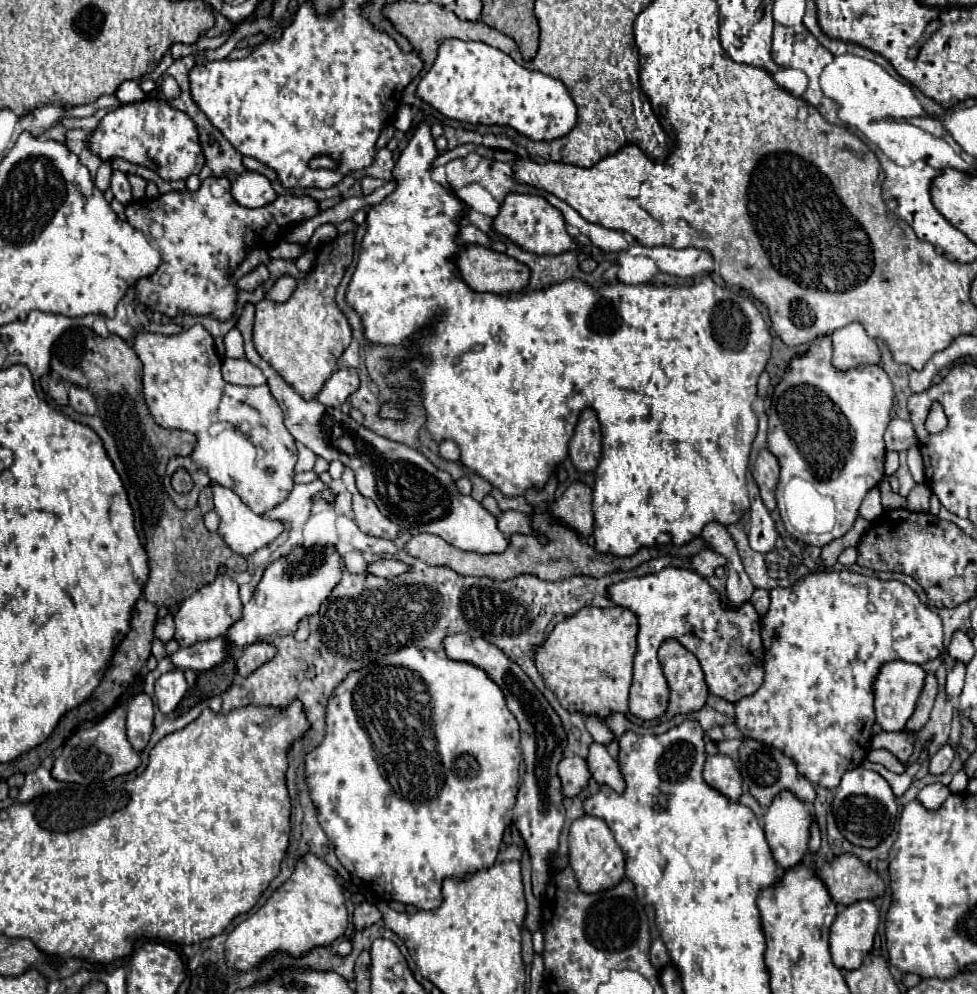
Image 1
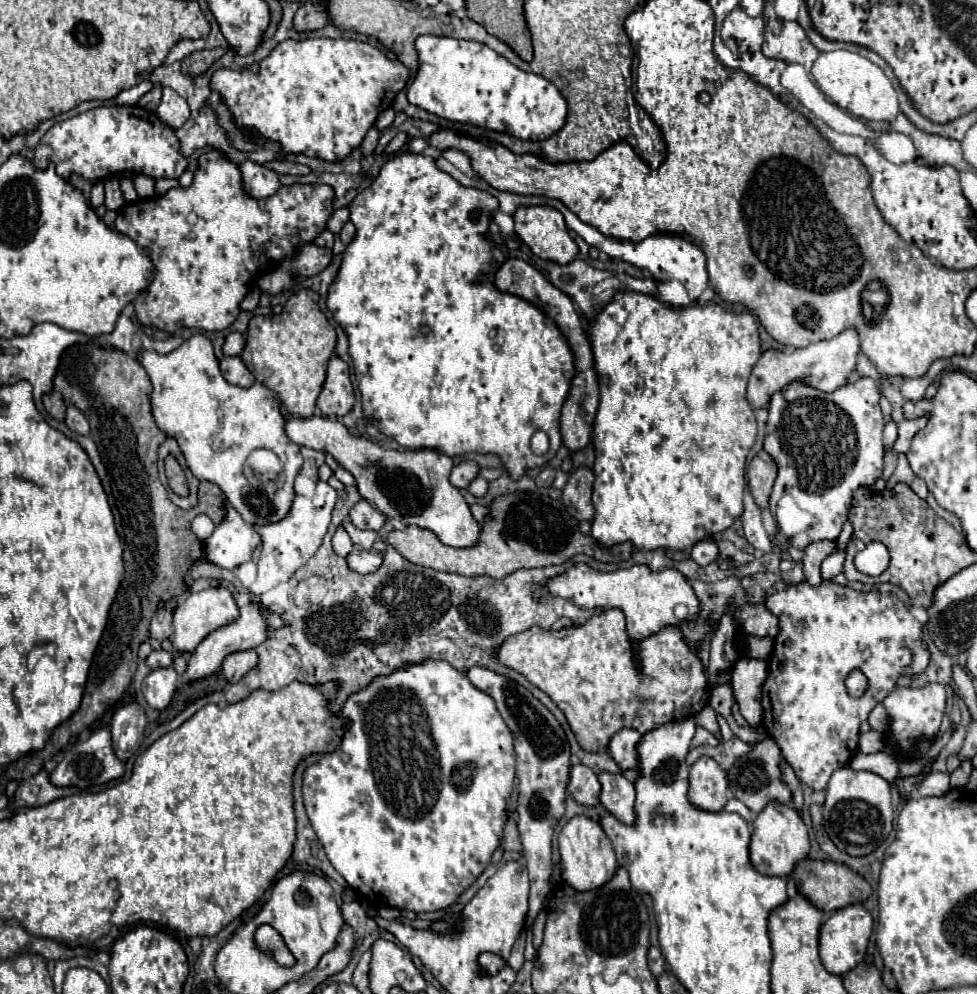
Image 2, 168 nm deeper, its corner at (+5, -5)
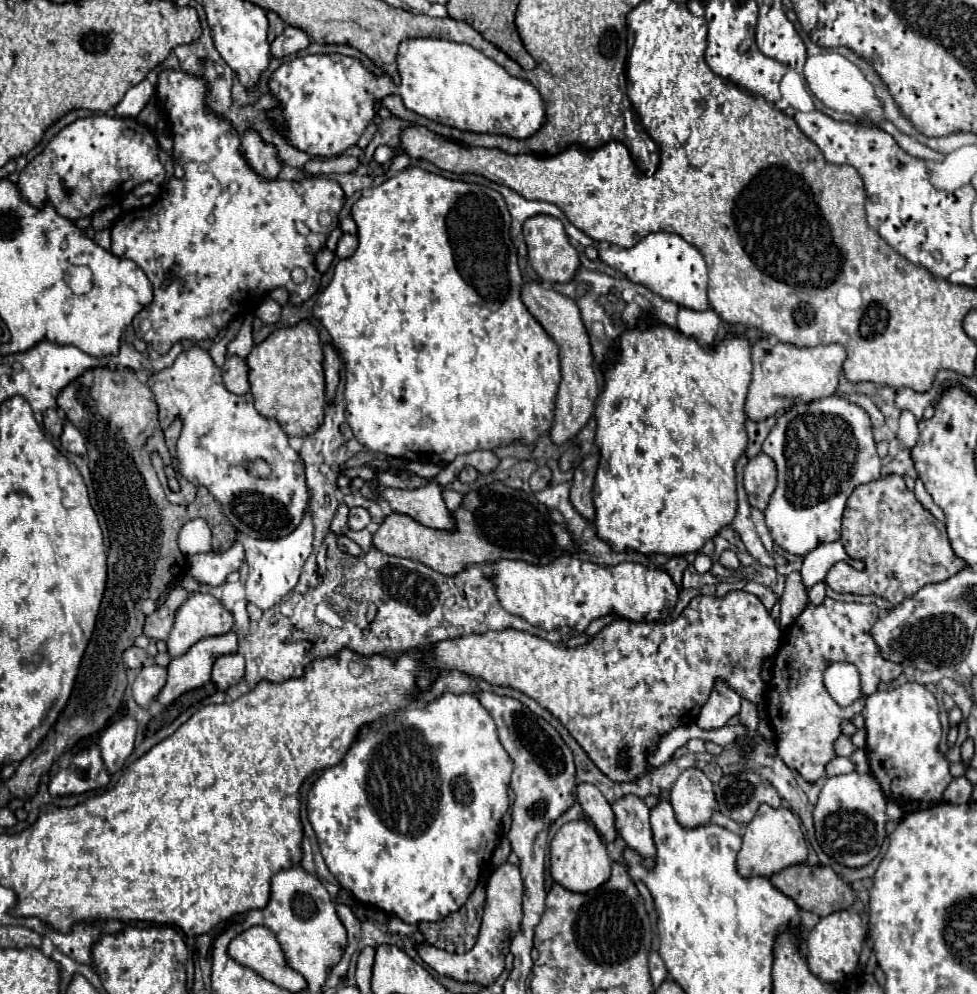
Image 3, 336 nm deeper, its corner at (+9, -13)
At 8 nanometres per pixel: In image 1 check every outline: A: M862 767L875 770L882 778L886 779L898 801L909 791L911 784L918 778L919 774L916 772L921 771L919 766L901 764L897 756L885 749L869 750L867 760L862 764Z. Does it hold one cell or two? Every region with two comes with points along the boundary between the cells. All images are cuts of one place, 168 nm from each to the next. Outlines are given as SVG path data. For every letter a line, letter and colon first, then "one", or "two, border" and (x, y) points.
A: two, border (867, 760), (879, 763), (896, 773), (901, 773), (905, 765)

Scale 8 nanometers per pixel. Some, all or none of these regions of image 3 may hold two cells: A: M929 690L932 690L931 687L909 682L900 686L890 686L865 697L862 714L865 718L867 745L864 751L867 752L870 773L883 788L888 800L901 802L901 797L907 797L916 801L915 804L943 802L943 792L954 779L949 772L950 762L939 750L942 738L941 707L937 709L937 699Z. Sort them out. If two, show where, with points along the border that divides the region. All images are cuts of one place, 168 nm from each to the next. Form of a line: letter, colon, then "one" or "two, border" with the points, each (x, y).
A: one

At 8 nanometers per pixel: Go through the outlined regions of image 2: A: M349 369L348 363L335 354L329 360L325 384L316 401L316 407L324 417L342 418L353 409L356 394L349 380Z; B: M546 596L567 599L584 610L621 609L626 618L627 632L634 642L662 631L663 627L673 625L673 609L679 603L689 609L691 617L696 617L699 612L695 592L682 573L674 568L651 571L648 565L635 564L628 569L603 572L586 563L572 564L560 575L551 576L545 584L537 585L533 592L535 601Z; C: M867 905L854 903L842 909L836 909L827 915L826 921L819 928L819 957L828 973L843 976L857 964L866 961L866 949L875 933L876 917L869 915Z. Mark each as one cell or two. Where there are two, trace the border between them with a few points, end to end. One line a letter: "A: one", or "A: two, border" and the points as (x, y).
A: one
B: one
C: one

